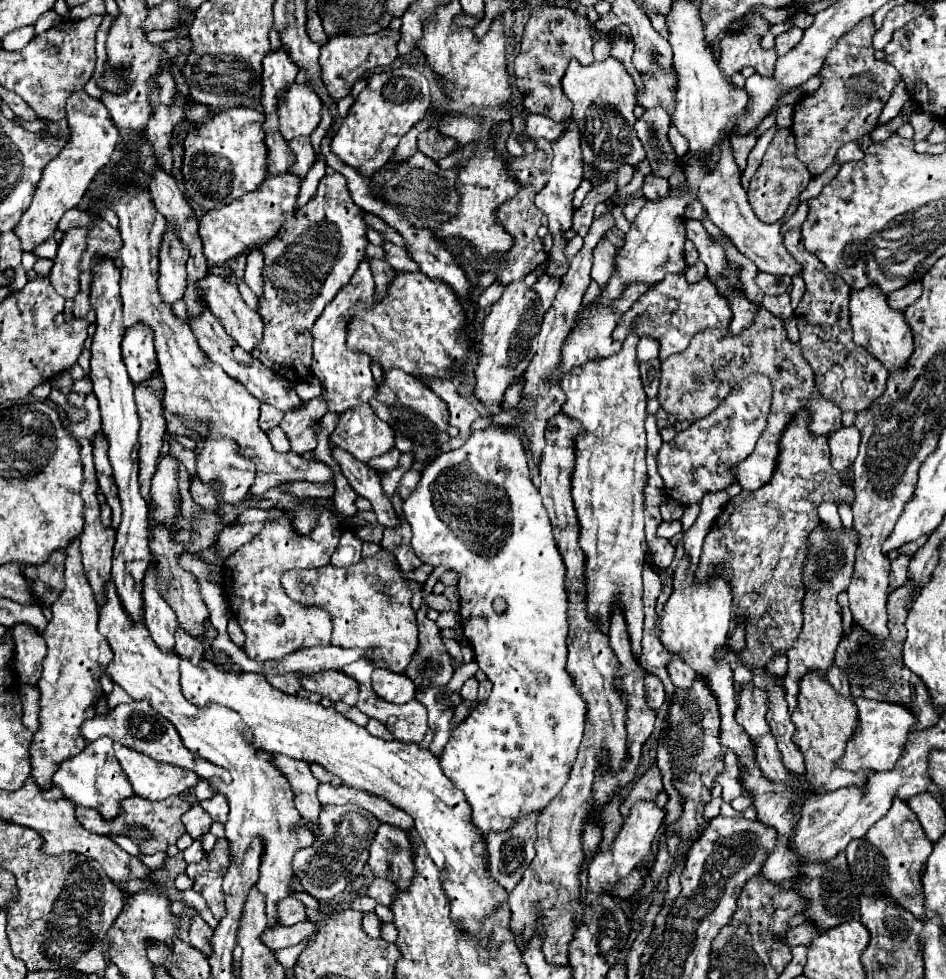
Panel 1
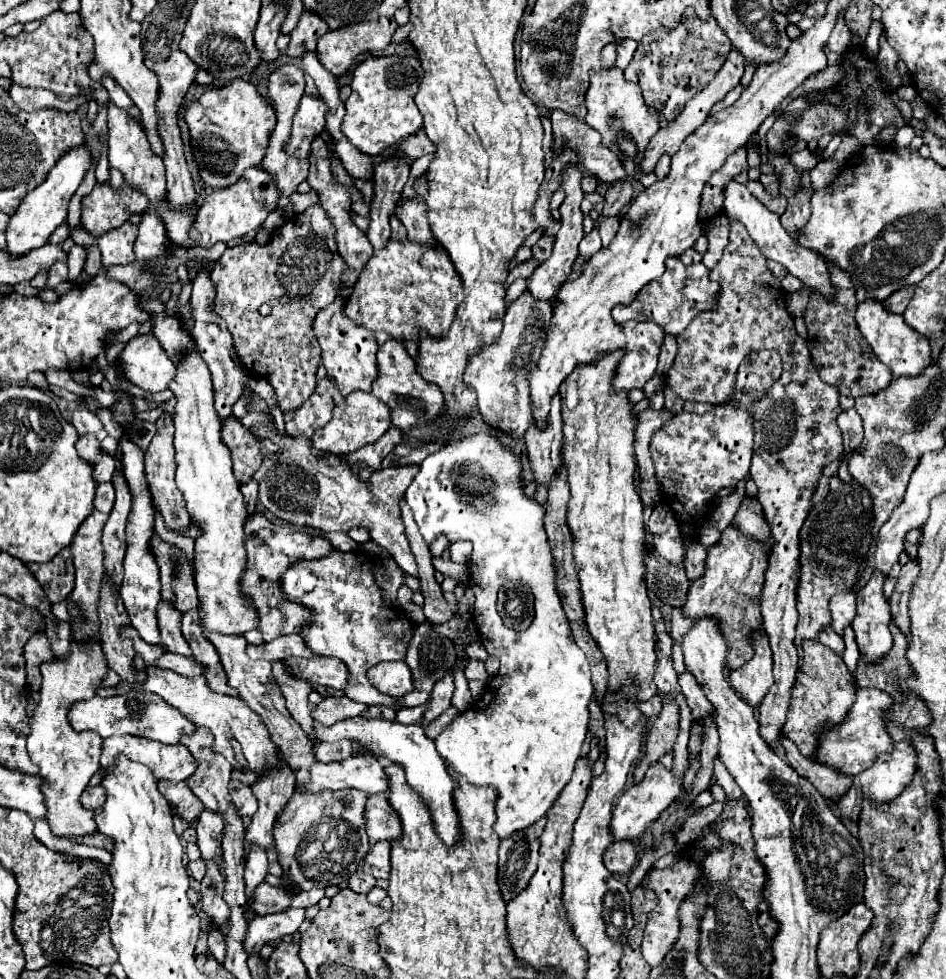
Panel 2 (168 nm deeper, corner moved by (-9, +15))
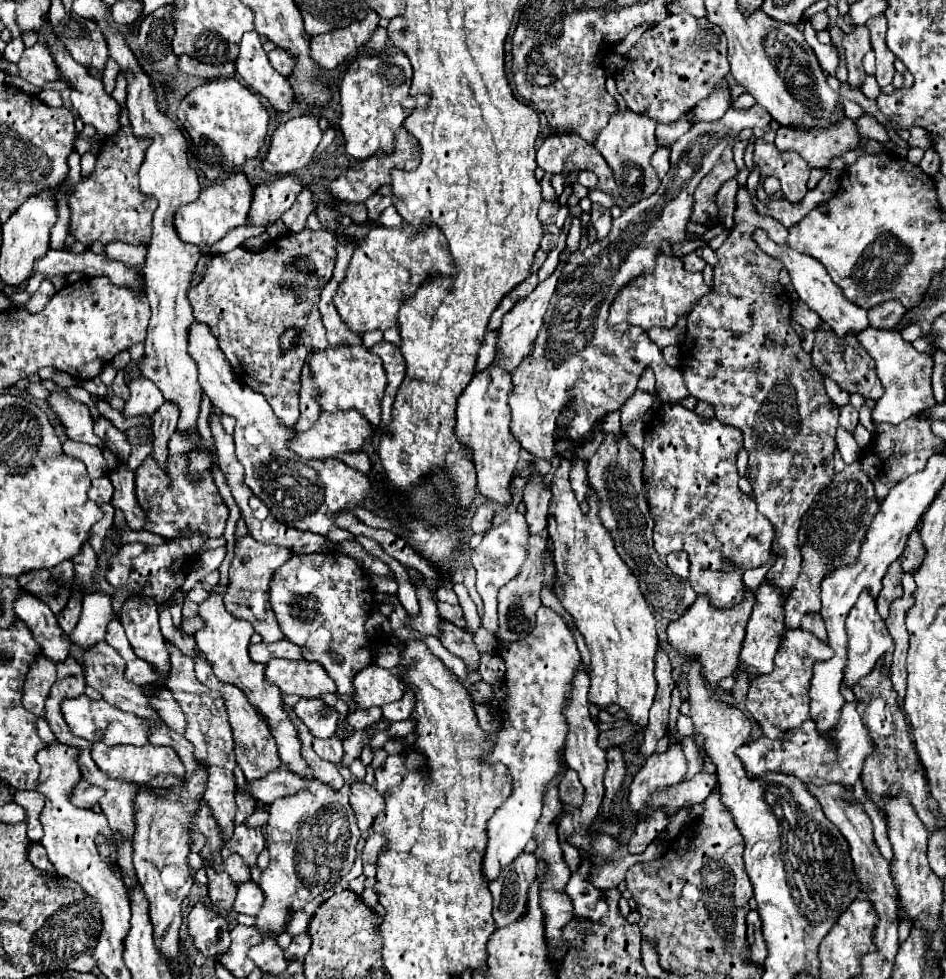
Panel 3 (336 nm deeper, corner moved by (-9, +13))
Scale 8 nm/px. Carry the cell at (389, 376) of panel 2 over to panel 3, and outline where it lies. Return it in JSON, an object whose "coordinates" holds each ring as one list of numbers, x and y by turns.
{"coordinates":[[388,341,376,343,374,347,370,347,370,353,378,355,382,359,384,371,388,375,388,387,386,387,386,393,382,397,382,425,386,425,386,423,390,423,394,395,396,395,396,391,400,387,400,379,406,373,406,365,404,365,404,359,402,359,400,349,396,345,388,343]]}

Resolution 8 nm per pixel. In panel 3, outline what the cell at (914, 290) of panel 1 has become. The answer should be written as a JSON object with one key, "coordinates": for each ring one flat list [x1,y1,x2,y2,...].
{"coordinates":[[894,299,894,301,886,301,886,303,880,303,878,307,868,309,868,321,876,329,892,329,902,319,904,313,906,309,902,307,902,303]]}

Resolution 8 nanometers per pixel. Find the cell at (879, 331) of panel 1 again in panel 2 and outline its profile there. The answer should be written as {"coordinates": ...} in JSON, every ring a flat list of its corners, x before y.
{"coordinates":[[864,299,862,303,858,303,856,323,858,323,860,333,866,337,866,341,872,347,872,351,876,353,876,357,892,369,894,377,900,377,900,375,918,375,930,363,930,345,928,345,928,339,924,335,920,335,916,329,912,329,904,321,902,315,890,313,884,307,882,301,878,301,878,299]]}

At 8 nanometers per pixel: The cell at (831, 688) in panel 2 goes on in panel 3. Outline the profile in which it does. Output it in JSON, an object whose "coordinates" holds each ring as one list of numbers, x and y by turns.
{"coordinates":[[804,629,786,631,774,659,774,671,770,675,758,675,758,679,752,679,746,701,746,709,758,721,766,737,778,739,782,731,788,731,790,727,800,727,806,719,810,719,808,689,810,689,812,665,818,659,830,659,830,657,832,649,826,643,822,643,814,633]]}

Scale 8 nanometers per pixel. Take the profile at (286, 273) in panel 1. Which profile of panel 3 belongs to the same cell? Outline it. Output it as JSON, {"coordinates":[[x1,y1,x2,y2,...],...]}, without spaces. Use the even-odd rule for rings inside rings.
{"coordinates":[[304,229,296,235,288,233,284,237,270,241,270,245,266,245,258,253,246,251,244,247,236,247,230,253,214,255,204,269,202,281,188,291,188,301,194,311,194,319,204,321,210,327,212,335,218,341,218,347,228,357,238,381,262,393,284,427,294,427,300,415,298,389,300,389,300,371,302,365,306,363,306,357,312,351,328,347,322,315,318,311,318,301,320,301,322,287,332,279,334,263,336,263,334,235,330,235,328,231],[286,327,304,327,306,335,302,335,302,343,282,353,280,335]]}

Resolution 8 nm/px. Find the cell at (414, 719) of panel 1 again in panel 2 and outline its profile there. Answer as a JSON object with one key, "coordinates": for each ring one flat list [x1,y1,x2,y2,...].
{"coordinates":[[336,549,330,557,292,565,282,575,282,591,288,599,314,609,316,613,314,621,300,631,310,649,318,655,338,657,350,665,350,685,344,689,346,697,364,705,396,709,398,697,388,697,374,689,362,671,362,665,372,667,382,661,404,660,414,629,412,623,400,613,400,607,388,607,384,603,382,589,372,573,372,561,366,559,364,553,344,553]]}

